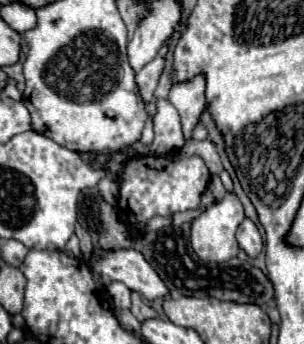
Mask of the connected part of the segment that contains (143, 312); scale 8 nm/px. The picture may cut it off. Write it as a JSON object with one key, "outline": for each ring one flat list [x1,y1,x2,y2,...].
{"outline":[[132,293,132,315,138,319,138,321,144,321,144,319,156,319,158,317,158,313,152,309,152,307,148,307,148,305,144,305,142,303,142,297,140,297,140,293]]}

